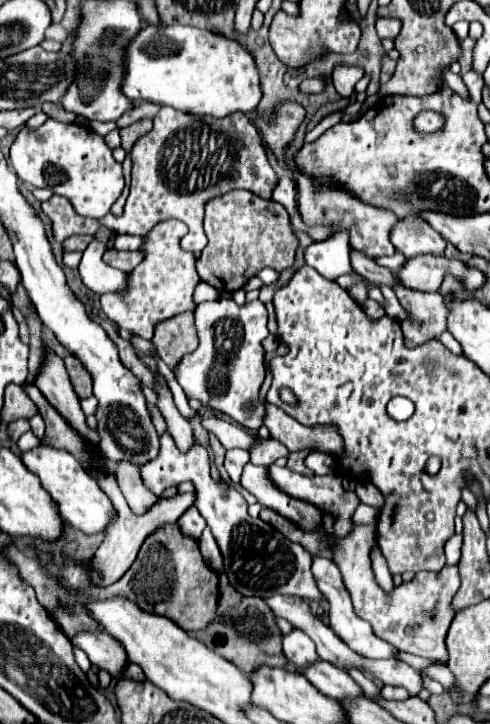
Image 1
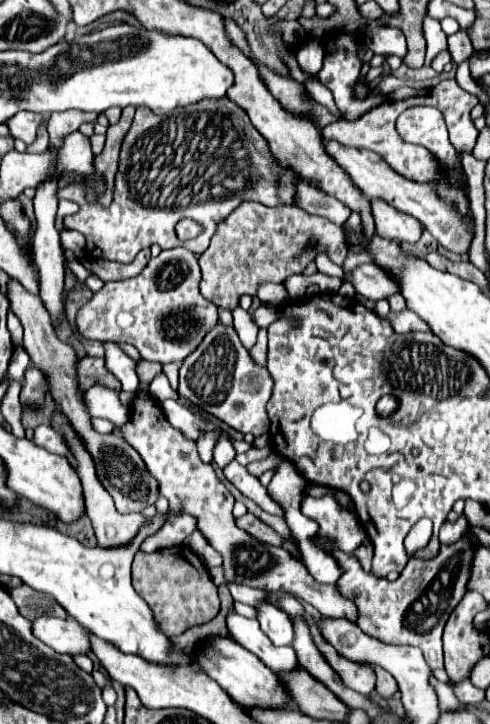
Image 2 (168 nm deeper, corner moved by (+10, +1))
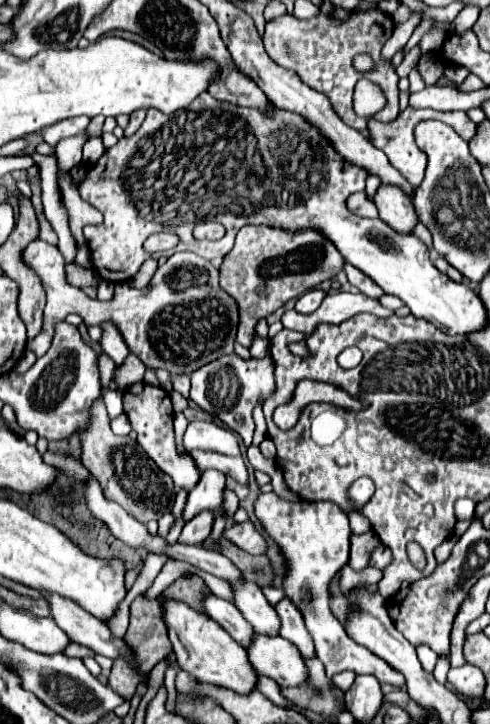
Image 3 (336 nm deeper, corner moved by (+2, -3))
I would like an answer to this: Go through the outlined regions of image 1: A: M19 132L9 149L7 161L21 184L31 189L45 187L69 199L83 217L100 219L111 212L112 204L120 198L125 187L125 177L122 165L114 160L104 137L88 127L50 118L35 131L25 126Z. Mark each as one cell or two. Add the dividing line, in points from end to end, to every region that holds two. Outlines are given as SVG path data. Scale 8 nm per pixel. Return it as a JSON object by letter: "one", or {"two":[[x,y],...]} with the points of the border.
{"A":"one"}

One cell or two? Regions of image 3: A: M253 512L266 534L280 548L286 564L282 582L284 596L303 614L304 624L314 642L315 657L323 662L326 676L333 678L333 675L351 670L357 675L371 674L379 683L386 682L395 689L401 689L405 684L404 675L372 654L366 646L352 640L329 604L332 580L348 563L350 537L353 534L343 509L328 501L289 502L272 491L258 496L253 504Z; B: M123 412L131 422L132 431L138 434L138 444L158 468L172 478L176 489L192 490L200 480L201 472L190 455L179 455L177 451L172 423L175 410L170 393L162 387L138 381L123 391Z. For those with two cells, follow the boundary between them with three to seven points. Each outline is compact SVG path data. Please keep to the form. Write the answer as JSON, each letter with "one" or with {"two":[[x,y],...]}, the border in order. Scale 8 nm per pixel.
{"A":"one","B":"one"}

